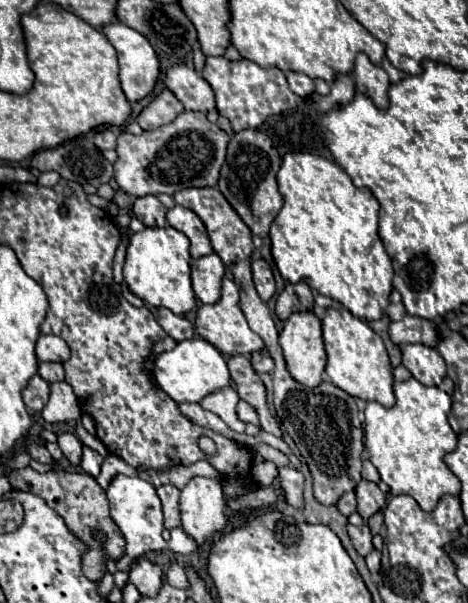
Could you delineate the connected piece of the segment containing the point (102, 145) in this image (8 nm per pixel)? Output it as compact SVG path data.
M102 129L94 135L94 145L100 149L100 151L106 151L106 149L116 149L116 135L110 131L110 129Z

